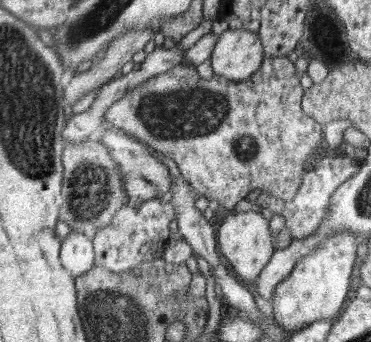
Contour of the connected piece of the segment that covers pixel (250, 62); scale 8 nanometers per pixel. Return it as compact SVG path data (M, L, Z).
M228 29L219 35L211 57L214 74L242 82L255 75L266 59L261 34L245 29Z

